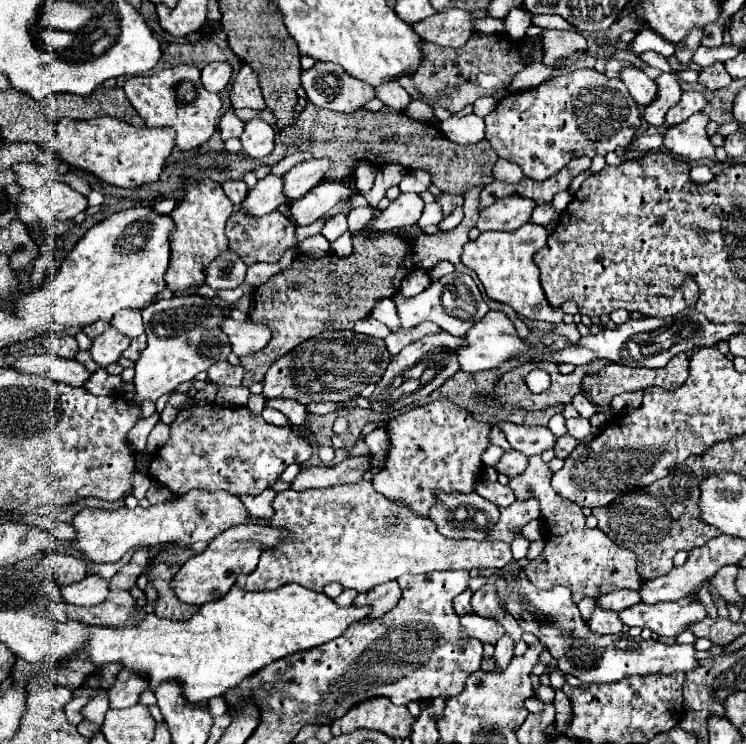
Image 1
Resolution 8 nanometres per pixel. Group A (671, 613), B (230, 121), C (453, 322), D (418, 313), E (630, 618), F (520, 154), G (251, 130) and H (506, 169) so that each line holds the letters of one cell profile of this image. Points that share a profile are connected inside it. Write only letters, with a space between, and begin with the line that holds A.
A E
B
C D
F
G
H

